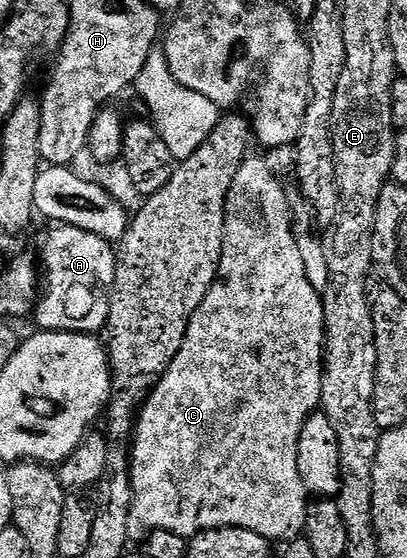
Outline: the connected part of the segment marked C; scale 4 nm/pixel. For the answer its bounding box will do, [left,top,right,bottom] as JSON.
[130,158,326,541]

